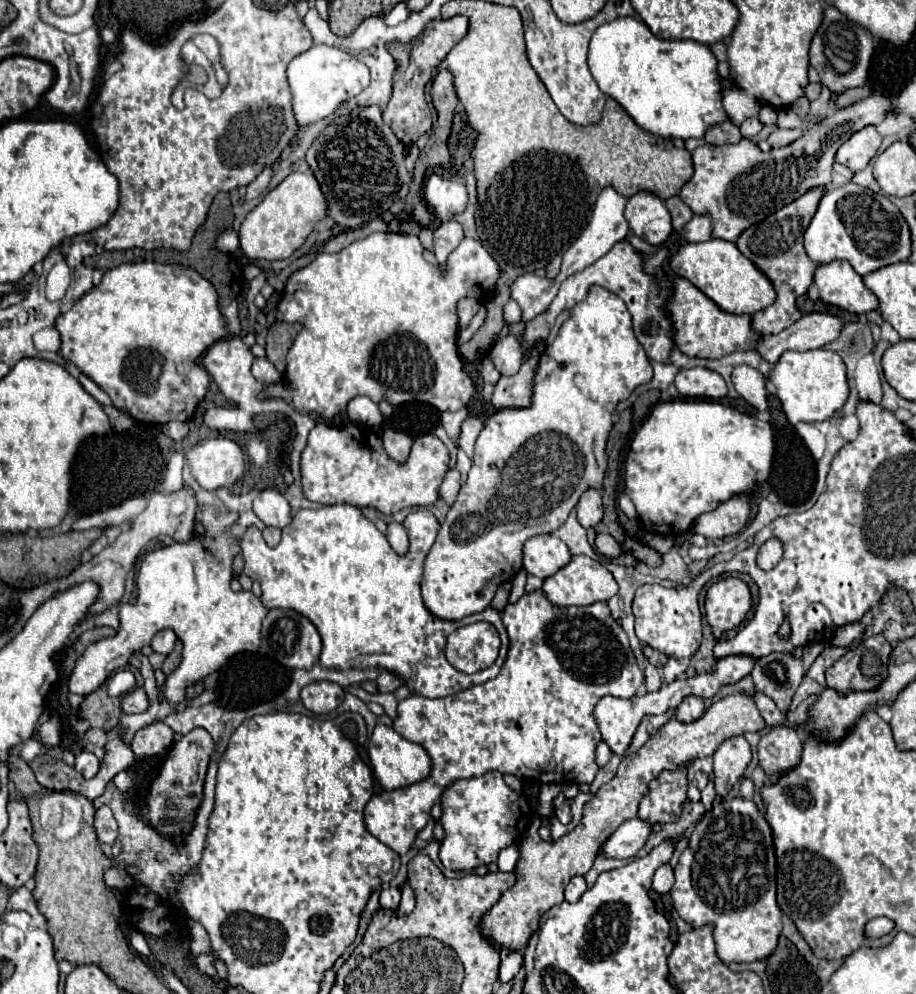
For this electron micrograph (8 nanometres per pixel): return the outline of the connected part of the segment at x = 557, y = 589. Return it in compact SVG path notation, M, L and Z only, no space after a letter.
M573 556L567 566L563 566L557 574L543 580L541 592L553 606L589 606L601 600L609 600L613 594L617 594L617 582L609 574L607 568L603 568L597 560L589 556Z

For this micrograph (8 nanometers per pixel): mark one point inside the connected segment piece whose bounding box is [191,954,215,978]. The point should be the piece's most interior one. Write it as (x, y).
(205, 963)

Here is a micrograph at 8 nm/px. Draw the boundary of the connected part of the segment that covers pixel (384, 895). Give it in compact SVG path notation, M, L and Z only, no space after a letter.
M385 884L383 890L381 890L381 906L395 910L395 908L399 906L399 902L401 902L401 892L399 892L399 888L393 888L393 886Z

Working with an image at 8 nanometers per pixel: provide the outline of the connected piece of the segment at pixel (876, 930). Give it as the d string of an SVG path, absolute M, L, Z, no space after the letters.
M873 918L865 924L865 932L869 938L881 938L893 930L893 922L889 918Z

